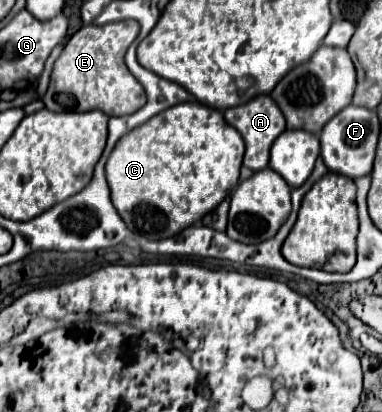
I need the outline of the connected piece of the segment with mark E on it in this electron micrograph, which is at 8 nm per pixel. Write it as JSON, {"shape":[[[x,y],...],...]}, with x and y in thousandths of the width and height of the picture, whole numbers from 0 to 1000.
{"shape":[[[348,46],[280,61],[223,61],[170,109],[144,148],[134,201],[113,231],[128,269],[243,269],[259,265],[296,279],[343,279],[380,255],[380,216],[338,177],[322,133],[364,80],[364,56]]]}

